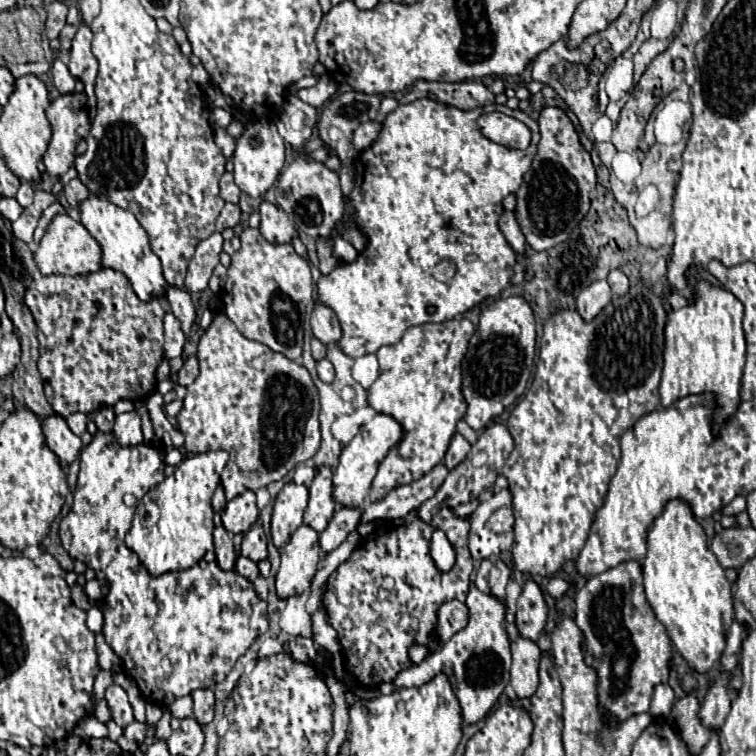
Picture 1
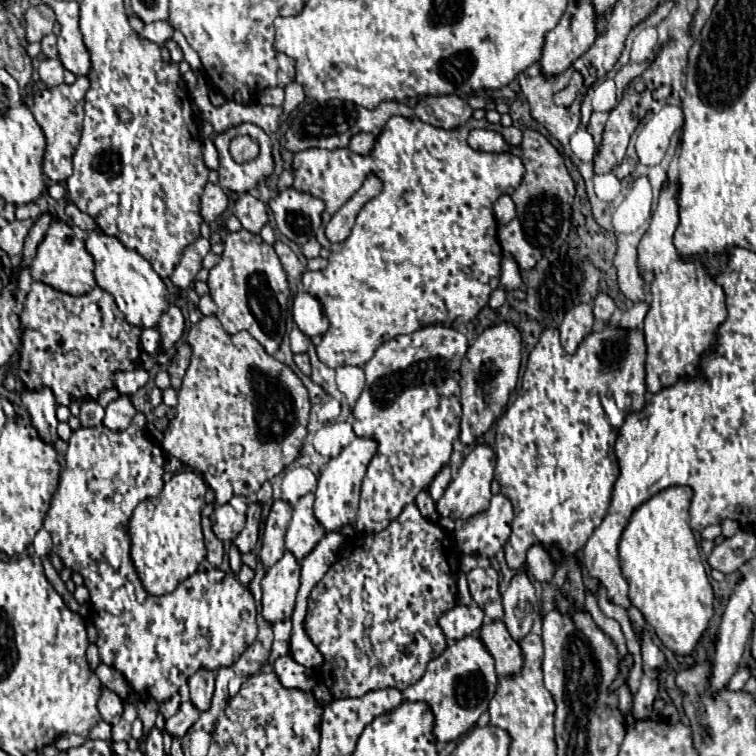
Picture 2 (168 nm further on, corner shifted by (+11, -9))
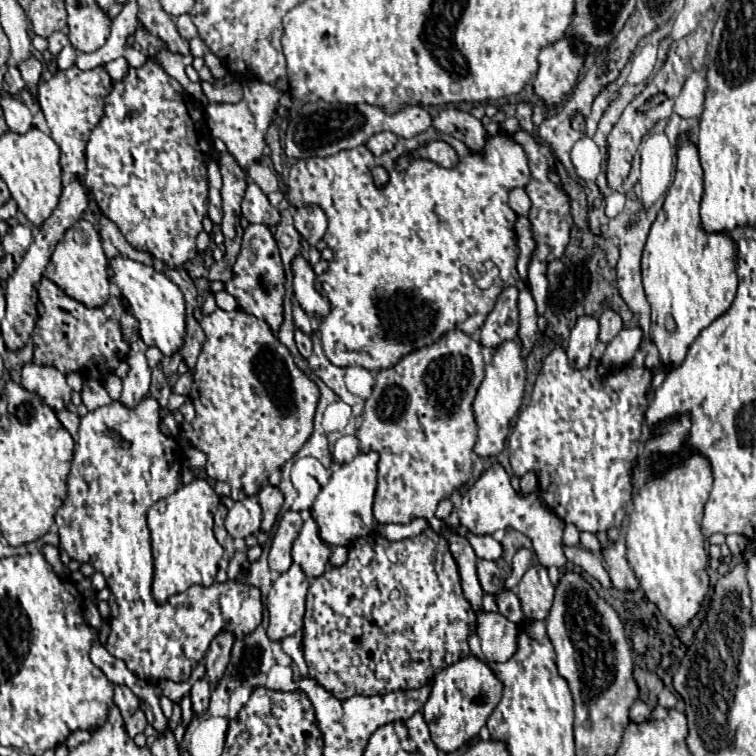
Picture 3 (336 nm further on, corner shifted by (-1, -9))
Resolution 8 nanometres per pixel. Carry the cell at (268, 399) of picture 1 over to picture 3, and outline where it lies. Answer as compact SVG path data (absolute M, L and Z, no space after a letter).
M216 310L214 314L204 316L200 326L206 332L206 342L194 368L194 382L190 392L196 418L188 430L182 430L182 438L208 456L206 474L212 480L226 482L232 490L230 498L240 502L244 500L244 494L256 496L262 486L268 484L270 474L282 468L312 436L320 390L296 366L290 350L276 338L276 334L272 334L272 330L268 330L266 322L260 322L242 310Z

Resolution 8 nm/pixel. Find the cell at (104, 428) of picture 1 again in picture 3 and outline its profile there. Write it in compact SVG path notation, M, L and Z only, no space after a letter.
M86 378L86 380L84 380L84 390L82 390L82 404L84 404L90 412L94 412L96 408L110 406L110 404L112 404L112 398L108 396L106 388L102 386L102 382Z

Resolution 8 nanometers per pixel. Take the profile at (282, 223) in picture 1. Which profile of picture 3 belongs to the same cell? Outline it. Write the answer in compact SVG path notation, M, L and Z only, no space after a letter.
M250 182L246 188L246 196L242 200L242 216L250 224L264 224L264 226L280 224L280 212L268 202L266 194L254 182Z

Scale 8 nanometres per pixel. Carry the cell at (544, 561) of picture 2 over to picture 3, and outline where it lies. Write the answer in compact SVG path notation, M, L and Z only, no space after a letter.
M494 462L488 470L484 470L480 478L472 484L472 488L462 496L458 518L460 524L466 526L472 534L492 534L506 528L520 530L532 540L532 550L544 568L556 566L558 570L564 570L568 566L568 558L564 556L562 546L564 522L560 522L554 514L548 514L548 508L544 506L544 502L540 502L538 494L532 494L528 498L516 496L516 490L510 486L510 476L500 462Z

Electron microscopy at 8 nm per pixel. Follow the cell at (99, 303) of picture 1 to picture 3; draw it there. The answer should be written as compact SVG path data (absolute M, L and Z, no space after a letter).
M42 278L38 288L44 314L38 318L34 328L34 362L40 366L54 366L62 374L80 372L84 378L106 382L114 374L116 366L130 352L130 342L122 332L122 316L126 312L120 296L110 296L102 306L88 308L82 302L66 296L52 280Z

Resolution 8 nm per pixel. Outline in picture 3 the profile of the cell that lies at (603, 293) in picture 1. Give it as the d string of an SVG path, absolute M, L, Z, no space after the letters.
M580 316L578 322L574 324L572 332L570 332L570 342L568 342L568 358L572 362L572 366L580 368L580 366L588 366L592 350L598 344L598 320L594 316Z

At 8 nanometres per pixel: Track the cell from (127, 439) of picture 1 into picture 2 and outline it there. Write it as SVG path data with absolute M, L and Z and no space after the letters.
M120 394L116 400L112 400L106 406L104 426L108 426L110 430L124 430L134 418L134 414L136 414L136 408L132 404L132 398L128 394Z

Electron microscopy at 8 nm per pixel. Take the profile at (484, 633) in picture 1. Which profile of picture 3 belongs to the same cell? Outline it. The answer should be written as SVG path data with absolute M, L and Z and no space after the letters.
M474 654L450 664L440 674L436 674L432 688L430 688L430 698L424 704L422 712L424 712L432 740L436 742L438 750L454 752L462 744L478 736L480 728L486 724L488 716L498 706L500 698L502 698L500 678L488 666L488 662L484 662L482 658Z

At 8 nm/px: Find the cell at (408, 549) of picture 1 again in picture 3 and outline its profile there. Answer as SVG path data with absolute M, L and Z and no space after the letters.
M430 526L418 536L390 542L376 532L358 538L348 548L348 560L340 568L328 566L310 586L310 604L304 616L304 658L310 678L316 678L338 700L356 694L374 696L392 690L422 688L444 666L470 654L468 634L476 628L476 614L462 594L458 564L442 534Z

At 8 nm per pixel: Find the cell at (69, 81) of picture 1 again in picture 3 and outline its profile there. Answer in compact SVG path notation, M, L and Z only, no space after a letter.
M68 44L60 54L58 54L58 60L56 60L56 64L58 64L58 70L68 70L72 64L74 64L74 60L76 60L76 56L78 56L78 52Z

